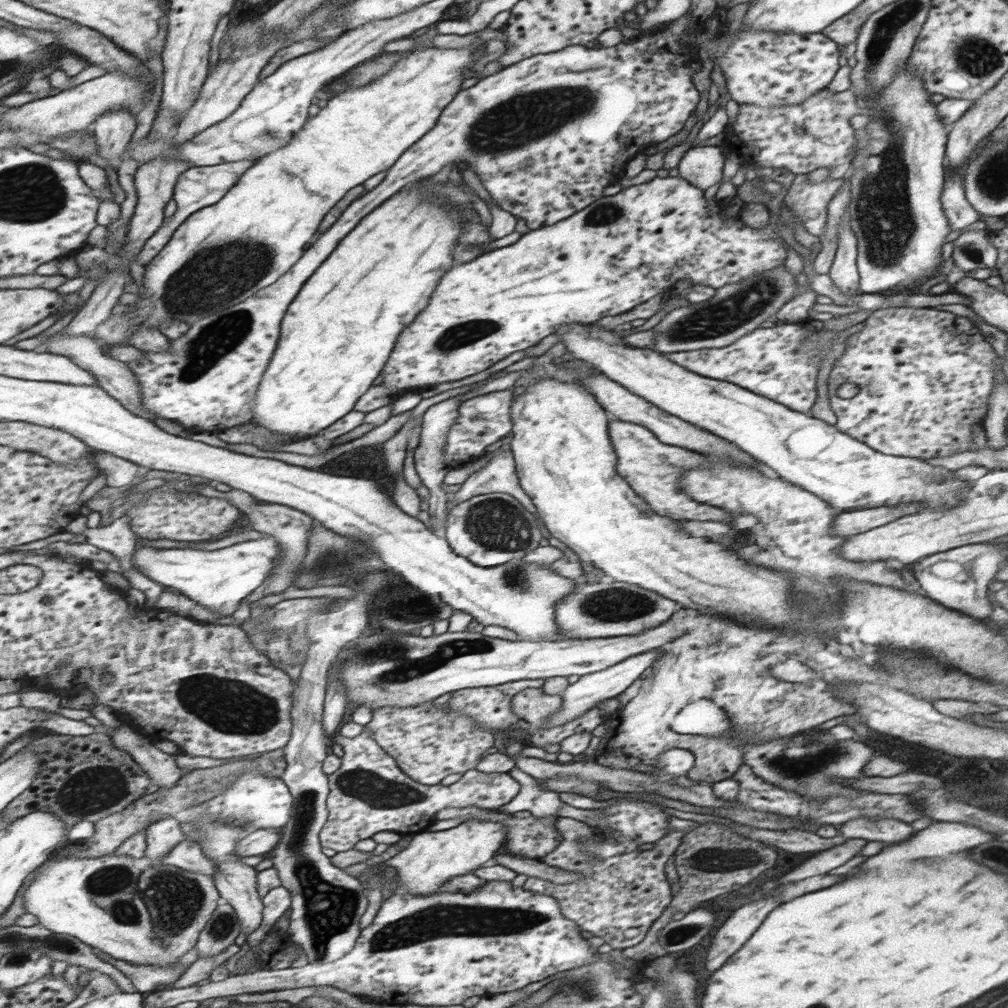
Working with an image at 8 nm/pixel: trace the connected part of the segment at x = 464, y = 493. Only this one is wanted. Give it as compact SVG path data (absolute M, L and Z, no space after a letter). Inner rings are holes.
M500 447L490 453L489 460L477 472L473 472L459 490L453 492L455 497L452 501L456 505L474 496L493 492L518 498L527 510L536 512L531 499L519 487L512 452L501 450Z

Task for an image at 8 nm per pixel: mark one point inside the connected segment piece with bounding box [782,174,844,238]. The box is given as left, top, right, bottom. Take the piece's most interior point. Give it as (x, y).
(806, 200)

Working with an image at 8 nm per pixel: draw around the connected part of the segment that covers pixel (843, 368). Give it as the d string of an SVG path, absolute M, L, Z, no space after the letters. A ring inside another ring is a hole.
M885 307L874 310L865 320L865 325L860 331L851 334L845 340L843 354L835 360L829 378L826 380L829 406L836 416L834 426L843 434L866 443L873 450L880 451L886 455L901 455L909 458L928 460L936 456L951 456L958 452L965 452L974 447L971 441L973 428L983 424L987 412L987 399L990 398L992 389L995 388L995 353L985 340L979 327L973 324L967 317L957 316L955 312L941 311L934 308L911 308L911 307ZM845 382L858 385L858 393L853 398L839 398L836 394L837 387Z

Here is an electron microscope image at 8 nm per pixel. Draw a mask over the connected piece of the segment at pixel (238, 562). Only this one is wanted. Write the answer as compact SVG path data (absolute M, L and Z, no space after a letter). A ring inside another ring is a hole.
M264 535L260 539L235 543L212 551L143 546L132 556L133 566L147 578L164 589L170 586L180 590L183 595L224 617L231 616L242 601L266 584L268 578L274 574L274 568L278 568L282 546L278 538Z

